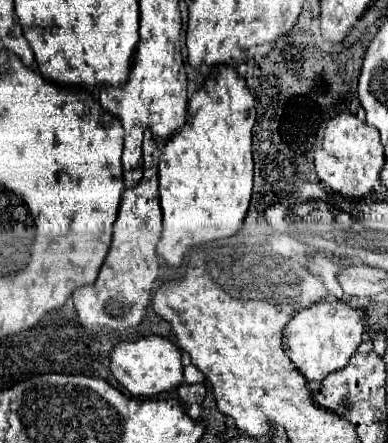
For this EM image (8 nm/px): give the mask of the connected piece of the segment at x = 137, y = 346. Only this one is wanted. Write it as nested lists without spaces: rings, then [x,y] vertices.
[[[146,336],[134,342],[122,342],[110,352],[110,370],[114,378],[132,396],[156,396],[166,390],[174,390],[182,384],[182,354],[180,350],[162,336]]]

